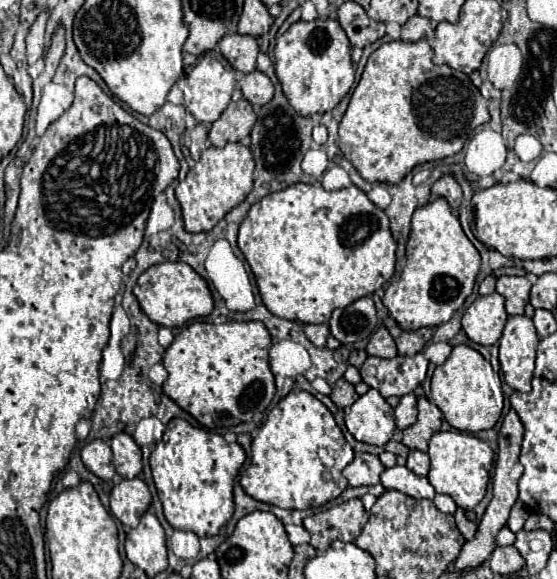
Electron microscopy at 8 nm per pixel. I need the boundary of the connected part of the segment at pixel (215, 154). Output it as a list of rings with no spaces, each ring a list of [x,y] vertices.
[[[226,144],[224,148],[210,146],[202,152],[202,158],[176,186],[176,198],[182,206],[186,232],[210,232],[234,206],[246,200],[254,182],[252,152],[242,144]]]

